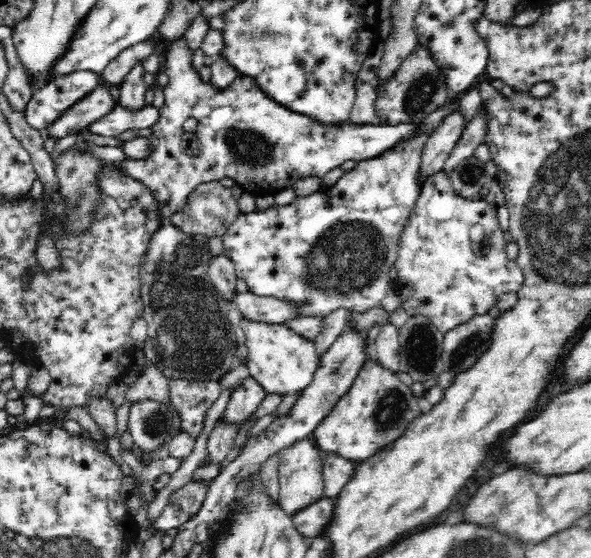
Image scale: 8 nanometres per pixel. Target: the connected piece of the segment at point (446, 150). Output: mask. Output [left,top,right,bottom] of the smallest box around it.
[418,111,466,189]

